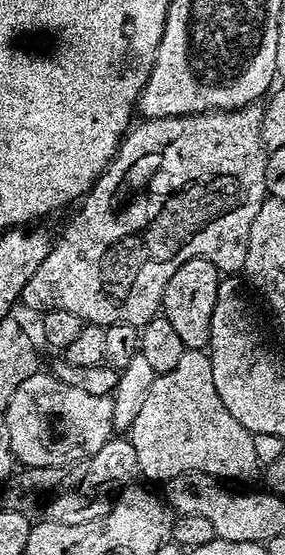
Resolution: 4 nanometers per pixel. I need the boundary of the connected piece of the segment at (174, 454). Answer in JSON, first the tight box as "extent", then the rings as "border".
{"extent":[129,350,261,481],"border":[[[184,350],[177,369],[155,376],[145,405],[130,427],[129,441],[137,453],[139,474],[144,480],[175,479],[190,471],[200,471],[203,477],[215,481],[231,481],[227,479],[251,479],[261,471],[255,452],[255,436],[239,424],[229,409],[225,409],[217,385],[213,385],[211,356],[206,350]]]}

